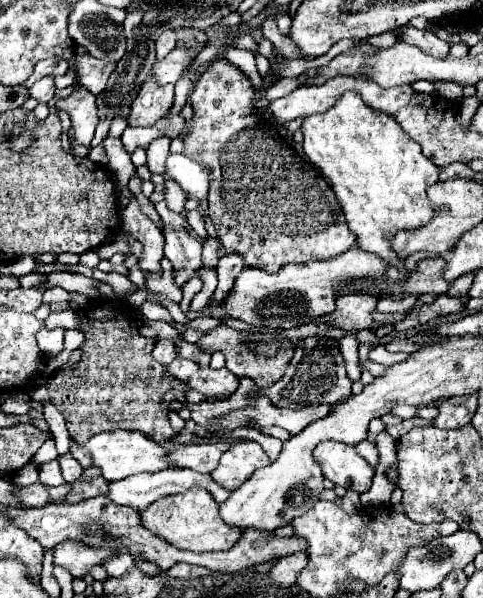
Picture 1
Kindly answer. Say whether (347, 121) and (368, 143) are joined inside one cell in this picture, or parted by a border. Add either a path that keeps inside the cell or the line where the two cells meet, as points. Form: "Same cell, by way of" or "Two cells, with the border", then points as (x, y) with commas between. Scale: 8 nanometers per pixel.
Same cell, by way of (353, 145)

